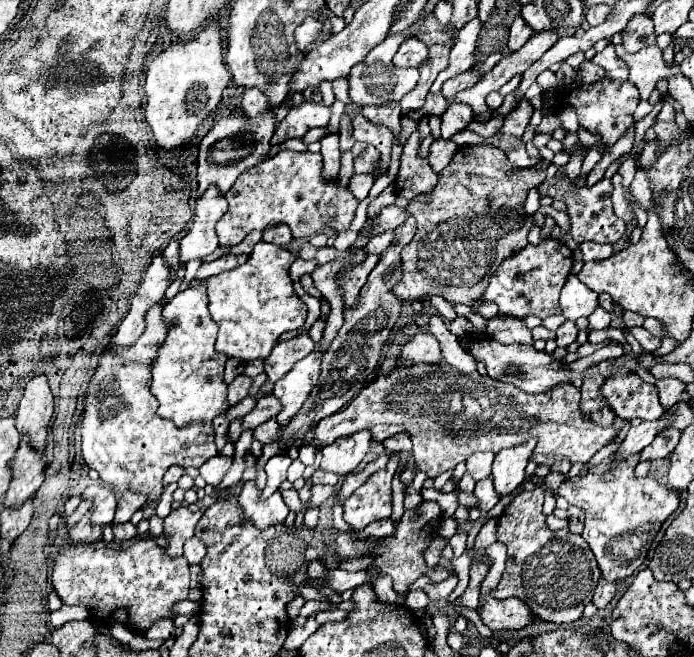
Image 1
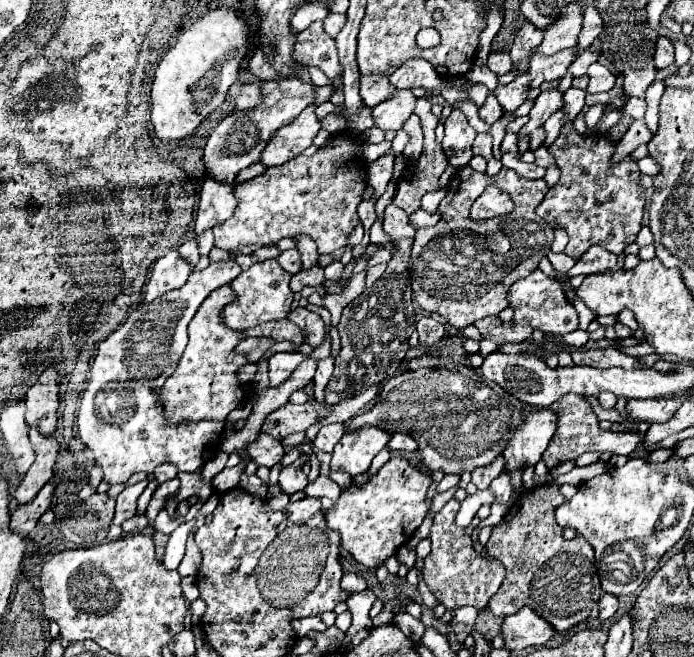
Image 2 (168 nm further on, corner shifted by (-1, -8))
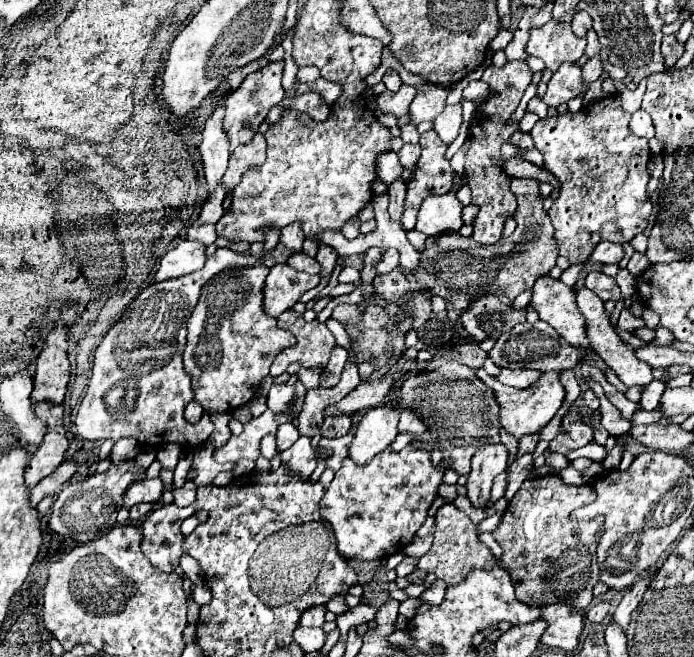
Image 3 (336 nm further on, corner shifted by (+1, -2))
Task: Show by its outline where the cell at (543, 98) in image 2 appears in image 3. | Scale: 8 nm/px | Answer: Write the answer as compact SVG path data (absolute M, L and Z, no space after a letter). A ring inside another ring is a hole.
M565 62L547 82L547 92L543 96L543 102L547 106L557 108L559 104L565 104L571 98L579 96L579 92L581 92L581 68L577 64Z

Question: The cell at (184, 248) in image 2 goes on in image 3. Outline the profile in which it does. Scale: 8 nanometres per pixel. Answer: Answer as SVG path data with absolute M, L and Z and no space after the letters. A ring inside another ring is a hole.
M213 224L191 226L187 230L187 240L195 240L195 242L201 242L201 244L213 244L217 240L217 234L213 230Z

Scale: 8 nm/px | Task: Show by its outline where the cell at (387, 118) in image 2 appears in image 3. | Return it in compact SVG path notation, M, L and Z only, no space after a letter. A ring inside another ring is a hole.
M403 84L399 92L385 90L383 94L379 94L375 98L377 110L379 112L387 112L387 114L395 114L397 118L403 118L403 116L407 116L409 104L415 98L415 94L417 94L417 90L413 86L407 86L407 84Z

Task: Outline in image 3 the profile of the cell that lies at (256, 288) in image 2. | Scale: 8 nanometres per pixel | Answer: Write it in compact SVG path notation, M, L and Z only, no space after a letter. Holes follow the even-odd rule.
M275 264L269 268L263 286L263 310L269 316L279 316L293 308L299 296L319 284L319 274L303 274L287 264Z

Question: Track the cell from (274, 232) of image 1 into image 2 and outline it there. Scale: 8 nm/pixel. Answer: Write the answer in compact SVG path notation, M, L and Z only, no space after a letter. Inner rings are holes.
M297 248L285 250L285 252L281 254L281 258L277 258L277 262L281 264L281 268L283 268L283 270L287 270L287 272L291 272L291 274L301 272L301 258L299 258Z

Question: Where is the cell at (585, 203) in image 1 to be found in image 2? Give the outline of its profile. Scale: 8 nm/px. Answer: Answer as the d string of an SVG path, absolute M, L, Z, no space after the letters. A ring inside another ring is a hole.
M607 112L601 116L595 130L587 128L585 134L579 134L571 124L565 124L557 140L549 146L555 164L561 170L561 180L537 206L537 214L549 224L559 224L569 234L565 254L575 260L579 260L593 244L599 244L613 254L621 254L625 246L635 242L637 232L641 230L645 188L639 184L639 166L631 156L623 158L619 164L611 164L615 142L609 140L607 134L619 120L621 112Z

